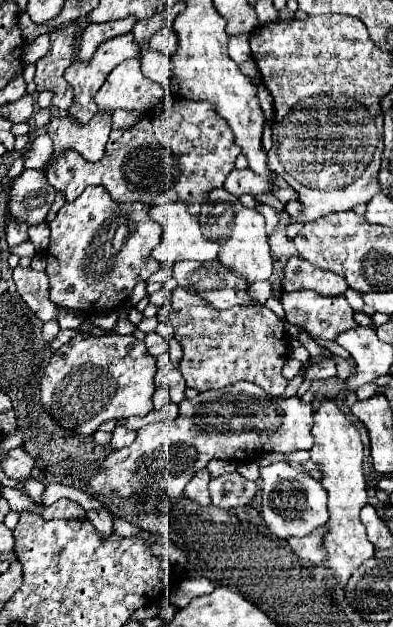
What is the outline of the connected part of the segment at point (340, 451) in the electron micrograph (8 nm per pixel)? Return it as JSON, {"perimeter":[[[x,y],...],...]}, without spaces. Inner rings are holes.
{"perimeter":[[[323,400],[319,410],[315,412],[315,446],[309,450],[311,460],[319,464],[319,470],[323,472],[323,486],[329,494],[329,522],[327,522],[327,536],[325,536],[325,548],[329,552],[325,560],[325,568],[335,574],[335,580],[339,584],[345,584],[351,574],[369,558],[373,558],[373,544],[367,540],[365,526],[359,520],[361,508],[367,504],[367,484],[361,470],[363,462],[363,444],[361,436],[355,430],[355,426],[347,420],[347,416],[339,410],[337,402]]]}

